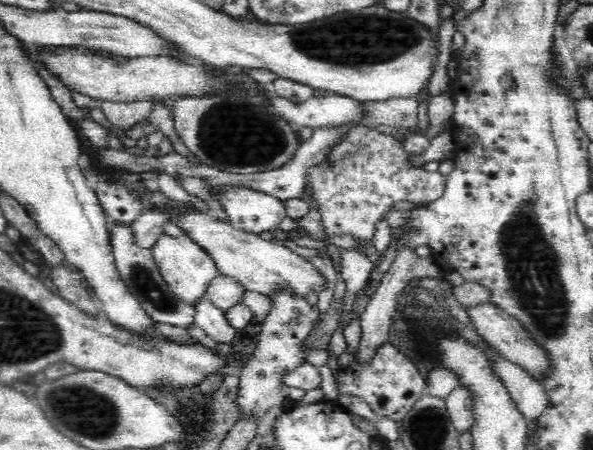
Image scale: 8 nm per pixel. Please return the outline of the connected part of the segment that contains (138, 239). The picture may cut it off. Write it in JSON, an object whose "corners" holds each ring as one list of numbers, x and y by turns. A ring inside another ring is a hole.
{"corners":[[145,210,129,224,133,243,141,249,150,250,157,236,163,234,161,226,165,223,167,223,167,218,161,214,161,211]]}

